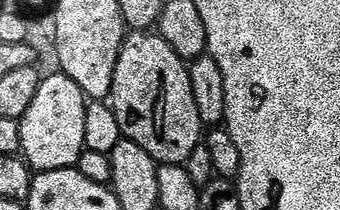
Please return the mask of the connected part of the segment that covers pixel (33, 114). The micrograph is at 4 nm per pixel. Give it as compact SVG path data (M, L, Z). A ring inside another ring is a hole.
M61 70L55 76L47 75L42 81L28 114L20 121L21 155L35 173L51 172L75 167L85 146L85 114L88 105L85 94Z

